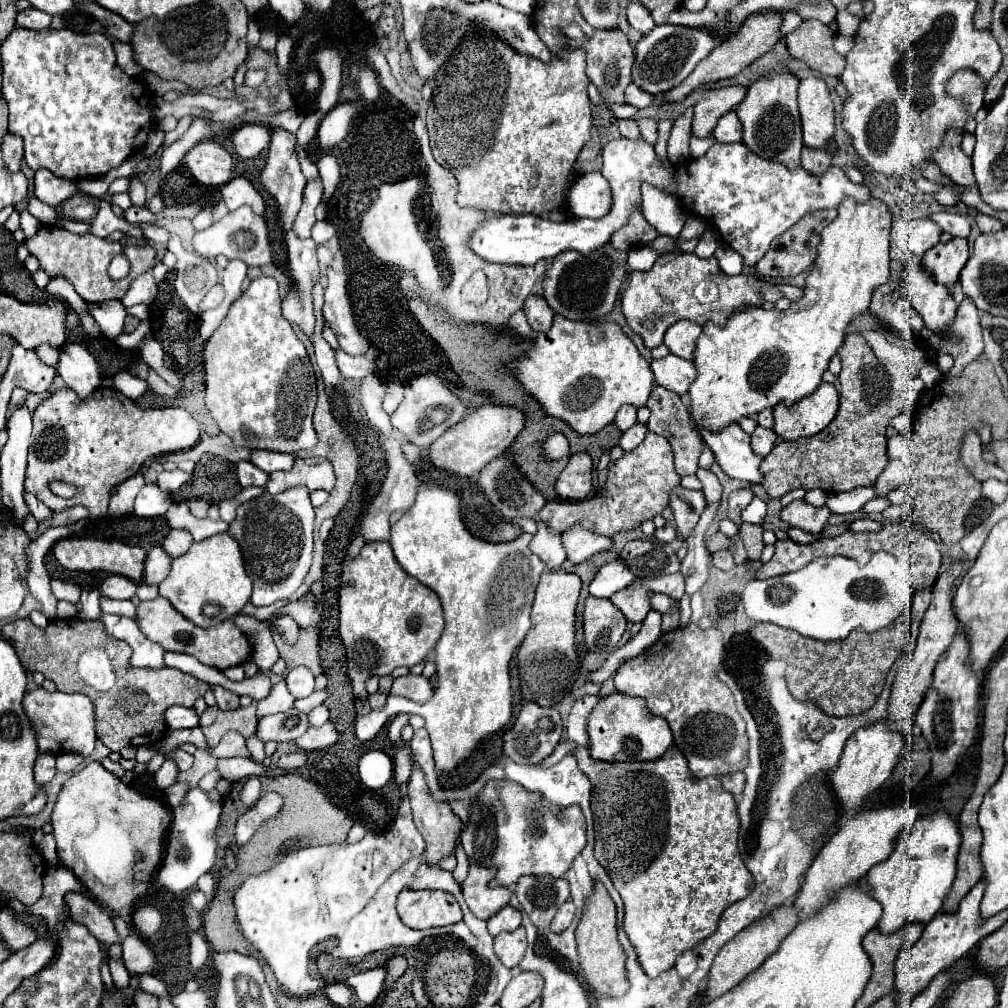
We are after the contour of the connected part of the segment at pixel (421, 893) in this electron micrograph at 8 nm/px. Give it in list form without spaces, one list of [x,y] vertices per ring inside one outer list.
[[[402,890],[398,896],[398,916],[400,920],[416,930],[448,926],[462,920],[462,910],[444,890]]]

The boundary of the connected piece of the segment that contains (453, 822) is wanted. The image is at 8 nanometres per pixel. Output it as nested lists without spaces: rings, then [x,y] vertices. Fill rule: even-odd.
[[[412,760],[412,776],[410,776],[410,782],[408,782],[408,796],[410,796],[410,804],[412,804],[414,824],[420,830],[420,834],[424,836],[424,840],[426,840],[426,854],[428,854],[426,860],[428,860],[428,864],[438,864],[440,858],[454,852],[454,844],[460,838],[462,822],[446,802],[440,802],[438,798],[434,798],[430,794],[428,784],[426,784],[426,776],[424,776],[422,768],[414,760]]]

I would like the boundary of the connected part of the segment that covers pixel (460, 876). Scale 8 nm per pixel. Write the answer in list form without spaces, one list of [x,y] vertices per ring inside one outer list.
[[[460,841],[457,843],[455,847],[454,855],[457,859],[457,865],[453,872],[453,875],[456,882],[458,882],[458,884],[461,885],[464,881],[464,878],[466,878],[468,874],[469,861]]]

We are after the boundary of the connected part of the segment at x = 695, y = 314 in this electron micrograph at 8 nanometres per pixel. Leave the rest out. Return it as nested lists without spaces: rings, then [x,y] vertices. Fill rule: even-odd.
[[[672,252],[662,254],[654,262],[654,266],[648,272],[632,272],[628,278],[628,286],[622,294],[622,312],[628,320],[628,326],[632,326],[634,332],[638,332],[644,338],[644,344],[648,348],[656,348],[662,344],[664,334],[668,326],[676,320],[692,320],[700,326],[706,326],[708,322],[716,322],[718,326],[724,326],[724,322],[734,314],[736,310],[744,306],[762,306],[764,302],[776,302],[780,298],[790,298],[792,302],[802,296],[802,288],[784,284],[782,288],[758,280],[756,276],[726,276],[720,272],[716,258],[698,258],[696,254],[686,252]],[[666,296],[670,298],[670,304],[666,304]],[[666,310],[666,314],[662,314]]]

